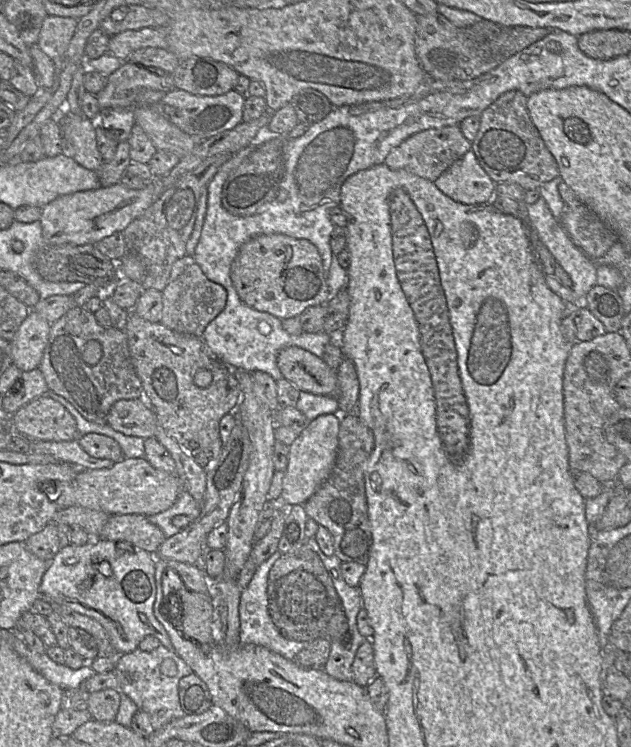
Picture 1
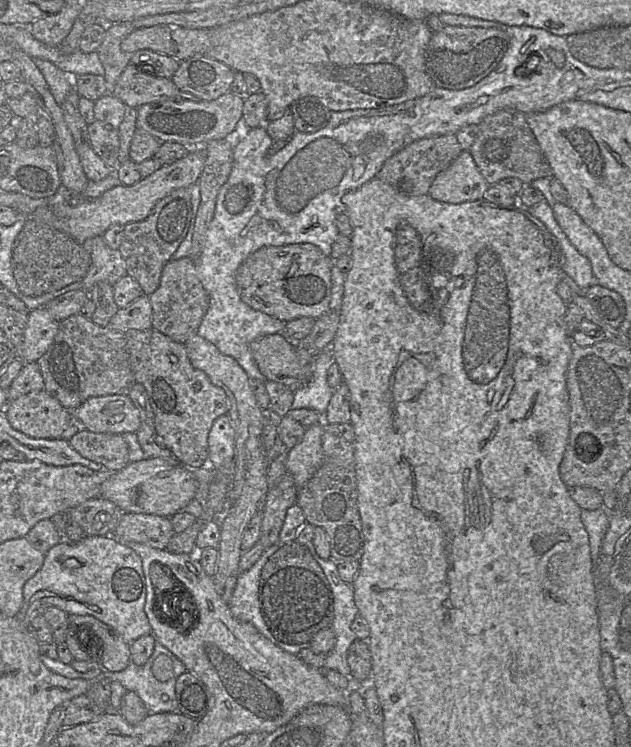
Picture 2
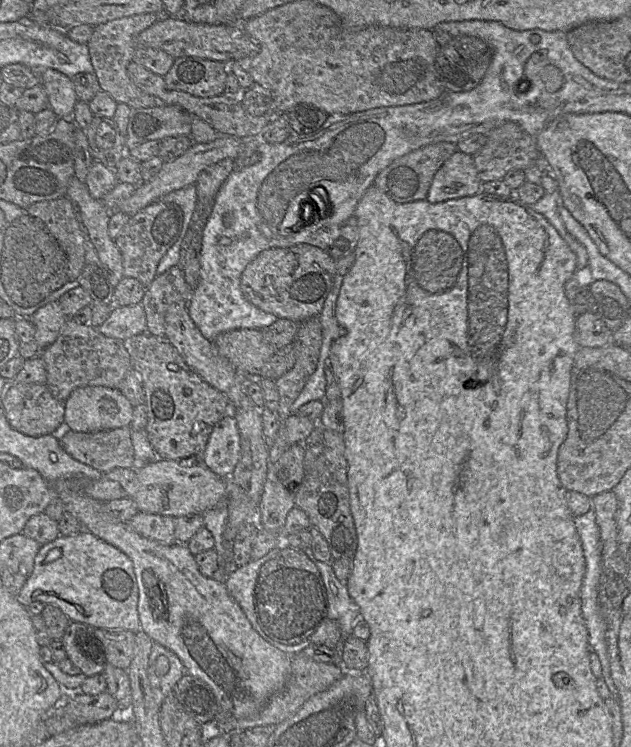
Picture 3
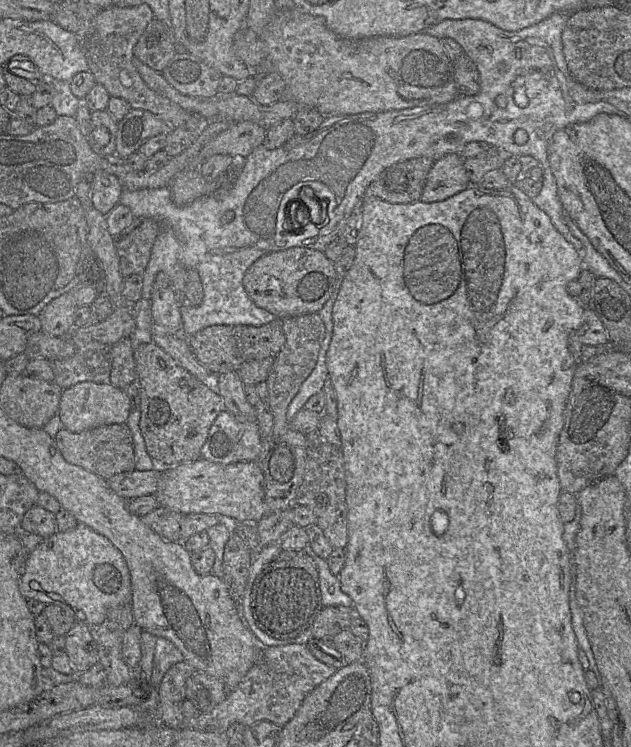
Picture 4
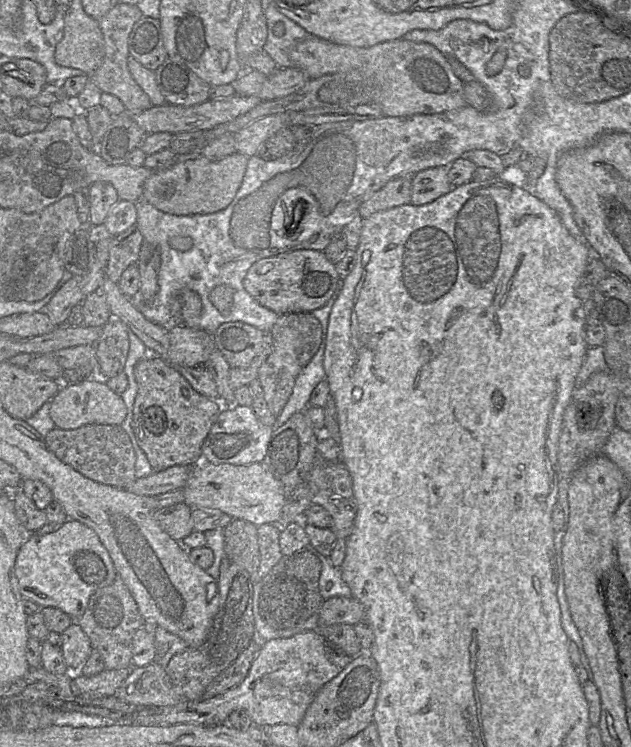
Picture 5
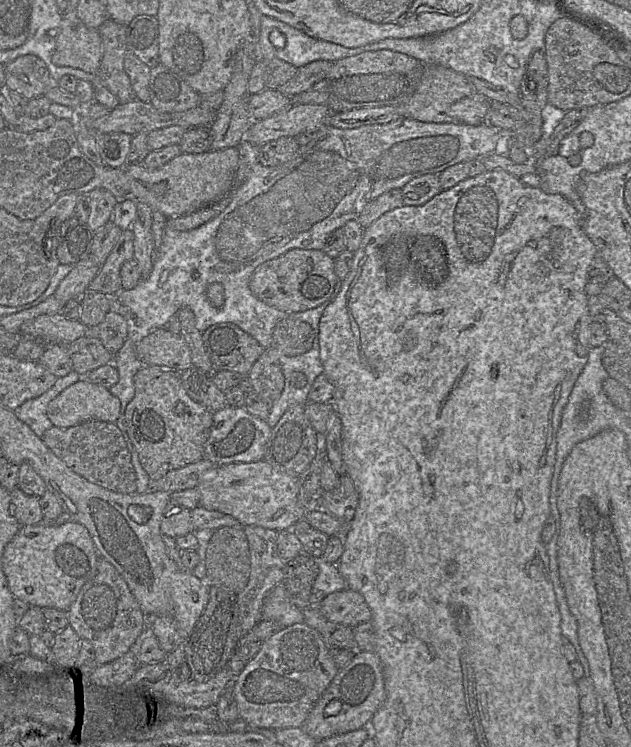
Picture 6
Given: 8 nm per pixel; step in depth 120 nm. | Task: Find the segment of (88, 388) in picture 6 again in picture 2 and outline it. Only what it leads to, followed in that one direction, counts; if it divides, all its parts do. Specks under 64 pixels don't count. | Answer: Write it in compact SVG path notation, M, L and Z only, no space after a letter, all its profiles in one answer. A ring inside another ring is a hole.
M128 395L90 397L71 412L82 429L96 433L136 433L141 425L140 413Z

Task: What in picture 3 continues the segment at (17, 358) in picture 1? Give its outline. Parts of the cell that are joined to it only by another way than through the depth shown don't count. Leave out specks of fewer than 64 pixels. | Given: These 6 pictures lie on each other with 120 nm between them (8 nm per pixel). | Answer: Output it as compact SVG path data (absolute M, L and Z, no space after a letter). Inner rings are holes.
M58 301L46 304L31 316L35 340L41 350L55 342L67 319Z

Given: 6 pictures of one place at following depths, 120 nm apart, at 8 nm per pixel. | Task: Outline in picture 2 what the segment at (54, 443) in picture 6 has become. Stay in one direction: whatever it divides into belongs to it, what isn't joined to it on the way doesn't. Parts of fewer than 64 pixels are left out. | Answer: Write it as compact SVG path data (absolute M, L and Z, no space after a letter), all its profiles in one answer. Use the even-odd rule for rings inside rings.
M81 429L69 443L81 456L101 464L110 472L116 472L130 462L129 445L122 434Z

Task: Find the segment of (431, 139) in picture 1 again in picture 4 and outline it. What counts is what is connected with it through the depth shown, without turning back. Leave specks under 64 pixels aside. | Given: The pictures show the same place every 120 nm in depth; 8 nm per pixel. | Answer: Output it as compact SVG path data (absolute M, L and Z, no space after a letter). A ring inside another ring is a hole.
M418 157L390 166L368 186L362 203L370 199L397 204L417 202L433 164L430 158Z

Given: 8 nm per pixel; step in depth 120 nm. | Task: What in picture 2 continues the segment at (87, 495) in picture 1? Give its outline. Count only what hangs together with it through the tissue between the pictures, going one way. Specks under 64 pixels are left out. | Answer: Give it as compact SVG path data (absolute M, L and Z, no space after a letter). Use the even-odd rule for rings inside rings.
M174 457L146 458L129 462L122 469L112 472L102 484L100 496L115 503L124 513L144 513L170 518L195 499L197 488L192 470L180 464Z

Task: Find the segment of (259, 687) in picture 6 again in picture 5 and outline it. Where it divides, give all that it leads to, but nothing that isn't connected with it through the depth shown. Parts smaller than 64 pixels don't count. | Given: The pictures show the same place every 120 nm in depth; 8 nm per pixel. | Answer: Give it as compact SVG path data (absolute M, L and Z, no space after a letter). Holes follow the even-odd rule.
M318 630L268 640L262 644L245 678L223 694L197 701L182 701L173 706L139 708L131 714L109 714L107 717L114 720L115 725L218 726L223 725L233 711L243 710L253 726L298 726L318 691L342 670L326 657L325 642Z

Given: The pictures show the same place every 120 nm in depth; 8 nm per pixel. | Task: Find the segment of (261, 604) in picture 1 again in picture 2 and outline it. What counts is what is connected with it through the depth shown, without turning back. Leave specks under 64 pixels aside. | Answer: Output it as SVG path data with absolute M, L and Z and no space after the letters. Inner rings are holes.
M280 543L265 549L256 563L248 570L240 572L228 606L232 615L243 622L251 623L265 638L286 652L297 654L310 643L288 644L277 640L268 629L259 602L259 581L263 566L278 549Z

